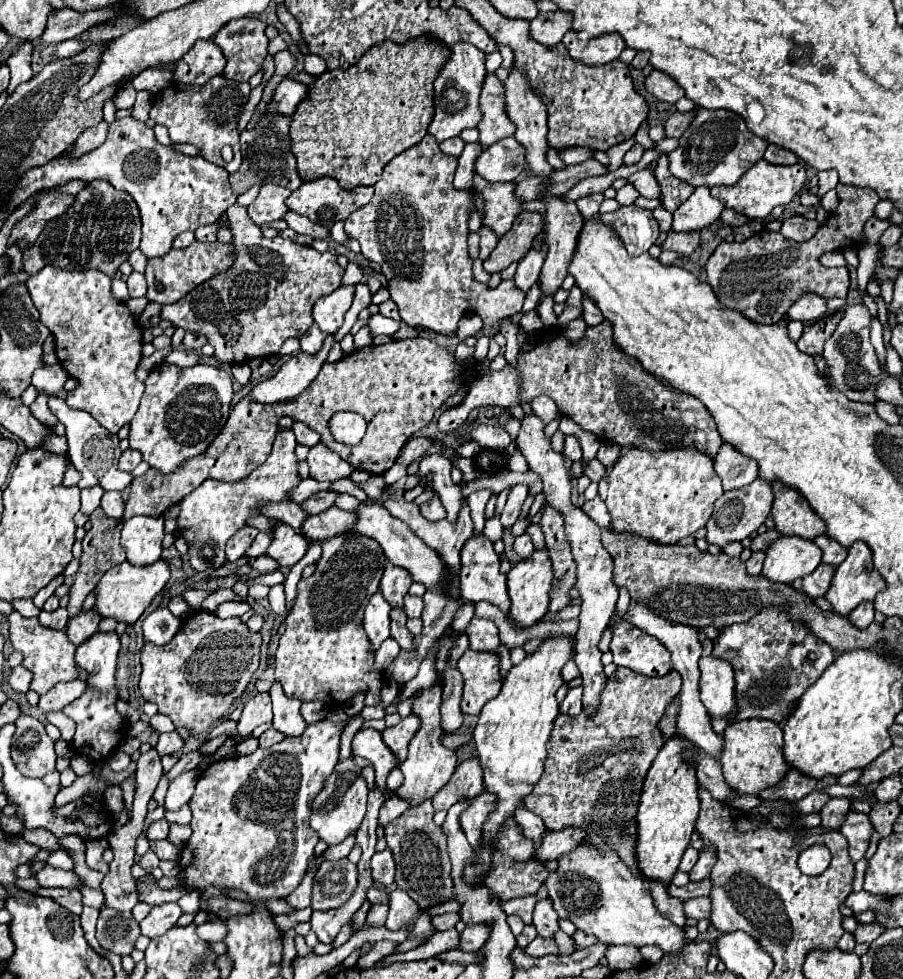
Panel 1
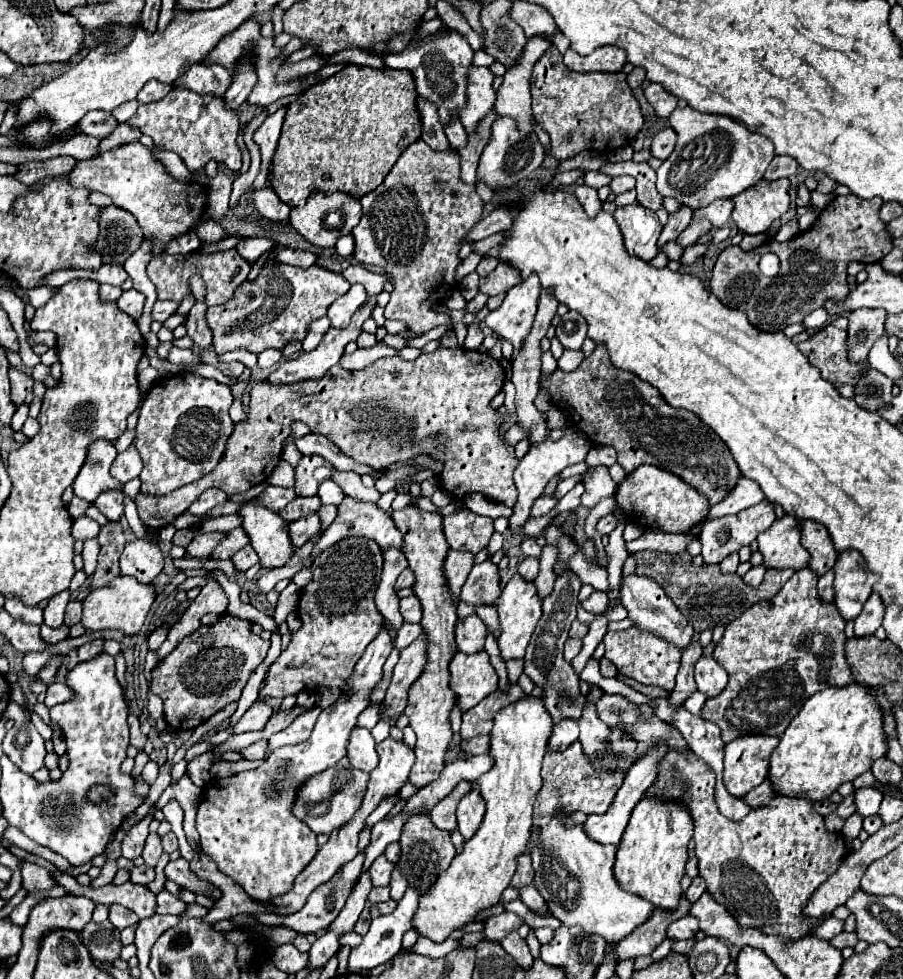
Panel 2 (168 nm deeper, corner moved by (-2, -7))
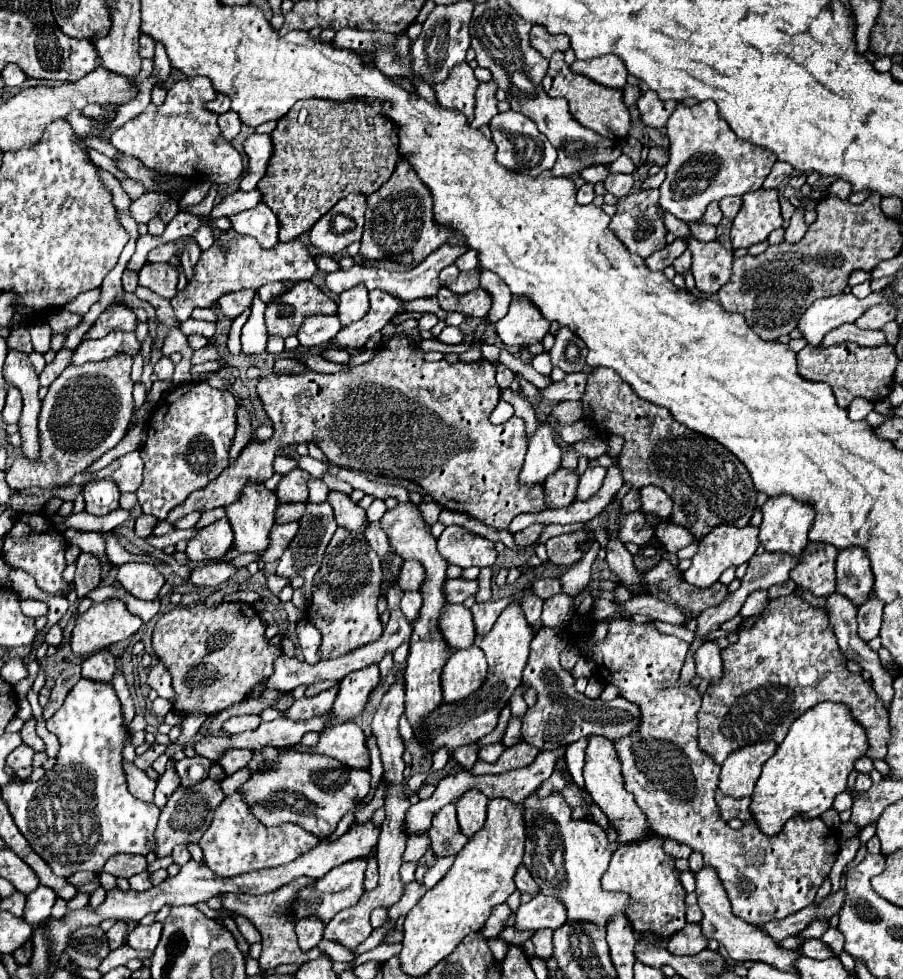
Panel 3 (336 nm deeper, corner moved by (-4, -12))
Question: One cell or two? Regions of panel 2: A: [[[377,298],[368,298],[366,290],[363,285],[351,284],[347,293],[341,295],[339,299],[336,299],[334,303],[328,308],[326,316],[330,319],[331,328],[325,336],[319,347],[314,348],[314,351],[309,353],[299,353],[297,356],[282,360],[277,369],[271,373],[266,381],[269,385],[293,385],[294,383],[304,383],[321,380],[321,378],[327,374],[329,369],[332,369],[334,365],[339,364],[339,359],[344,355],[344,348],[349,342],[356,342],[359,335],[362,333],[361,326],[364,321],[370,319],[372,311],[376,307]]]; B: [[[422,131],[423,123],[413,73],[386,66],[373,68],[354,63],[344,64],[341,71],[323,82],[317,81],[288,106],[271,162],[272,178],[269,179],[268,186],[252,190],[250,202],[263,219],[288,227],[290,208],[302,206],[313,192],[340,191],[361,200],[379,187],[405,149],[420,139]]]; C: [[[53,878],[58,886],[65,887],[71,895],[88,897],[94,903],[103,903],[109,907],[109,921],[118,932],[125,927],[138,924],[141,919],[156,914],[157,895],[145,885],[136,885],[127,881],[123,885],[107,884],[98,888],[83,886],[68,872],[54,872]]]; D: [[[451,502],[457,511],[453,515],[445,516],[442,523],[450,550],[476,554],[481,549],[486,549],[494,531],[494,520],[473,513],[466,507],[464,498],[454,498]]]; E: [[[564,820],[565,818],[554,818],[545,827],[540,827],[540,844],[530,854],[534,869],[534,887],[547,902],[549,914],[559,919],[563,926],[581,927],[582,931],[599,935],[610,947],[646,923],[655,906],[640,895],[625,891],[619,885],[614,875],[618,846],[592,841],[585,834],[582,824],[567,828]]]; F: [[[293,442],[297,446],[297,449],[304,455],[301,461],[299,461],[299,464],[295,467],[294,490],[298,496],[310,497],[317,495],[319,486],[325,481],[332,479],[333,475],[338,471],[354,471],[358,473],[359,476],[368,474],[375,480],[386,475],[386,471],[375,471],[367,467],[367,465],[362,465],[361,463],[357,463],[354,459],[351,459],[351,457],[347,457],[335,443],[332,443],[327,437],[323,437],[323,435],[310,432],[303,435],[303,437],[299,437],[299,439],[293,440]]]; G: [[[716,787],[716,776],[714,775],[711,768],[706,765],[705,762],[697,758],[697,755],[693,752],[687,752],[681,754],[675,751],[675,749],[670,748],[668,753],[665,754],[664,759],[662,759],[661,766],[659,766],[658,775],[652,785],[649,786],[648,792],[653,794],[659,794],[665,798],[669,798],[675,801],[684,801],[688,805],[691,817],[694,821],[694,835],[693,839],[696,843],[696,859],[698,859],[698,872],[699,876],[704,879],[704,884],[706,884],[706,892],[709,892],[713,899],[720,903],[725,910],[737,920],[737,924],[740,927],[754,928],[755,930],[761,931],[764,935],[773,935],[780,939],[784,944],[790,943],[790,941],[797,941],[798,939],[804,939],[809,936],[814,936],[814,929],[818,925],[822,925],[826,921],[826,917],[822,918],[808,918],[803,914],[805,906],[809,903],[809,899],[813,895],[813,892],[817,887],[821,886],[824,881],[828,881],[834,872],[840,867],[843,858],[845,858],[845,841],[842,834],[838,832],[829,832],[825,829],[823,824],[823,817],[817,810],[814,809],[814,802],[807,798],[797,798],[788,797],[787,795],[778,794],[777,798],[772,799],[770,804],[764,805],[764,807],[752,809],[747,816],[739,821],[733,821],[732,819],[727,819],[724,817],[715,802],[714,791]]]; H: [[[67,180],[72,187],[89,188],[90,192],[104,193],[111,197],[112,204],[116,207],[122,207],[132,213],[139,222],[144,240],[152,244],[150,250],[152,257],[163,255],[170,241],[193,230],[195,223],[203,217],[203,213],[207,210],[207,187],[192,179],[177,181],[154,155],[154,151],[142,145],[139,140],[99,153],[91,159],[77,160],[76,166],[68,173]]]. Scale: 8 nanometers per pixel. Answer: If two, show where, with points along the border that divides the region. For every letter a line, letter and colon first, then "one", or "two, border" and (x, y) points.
A: two, border (368, 299), (350, 317), (346, 326), (331, 328)
B: two, border (269, 184), (271, 189), (290, 207)
C: two, border (108, 906), (112, 902), (121, 903), (130, 908), (140, 919)
D: one
E: one
F: two, border (304, 456), (312, 453), (319, 454), (338, 470)
G: one
H: one

